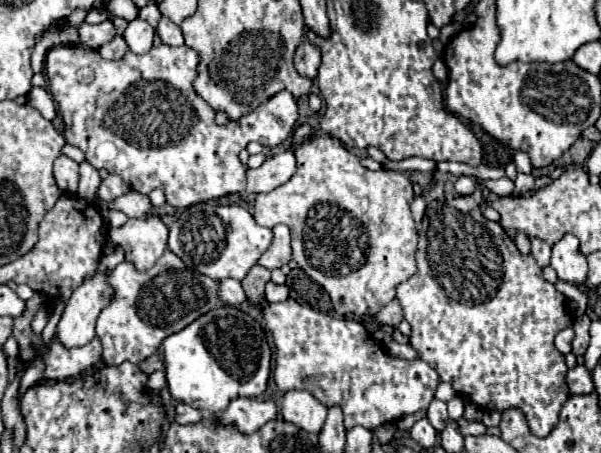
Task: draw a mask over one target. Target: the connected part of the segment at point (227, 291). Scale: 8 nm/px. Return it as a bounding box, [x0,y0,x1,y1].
[221,280,247,306]

